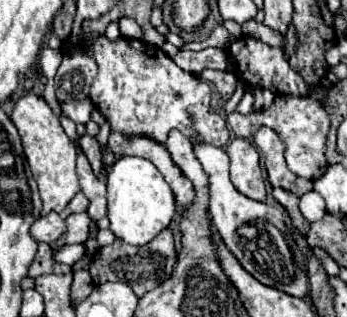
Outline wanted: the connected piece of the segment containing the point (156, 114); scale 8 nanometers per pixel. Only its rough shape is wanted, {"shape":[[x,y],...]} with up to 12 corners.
{"shape":[[105,36],[89,98],[125,138],[227,146],[209,86],[161,48]]}

